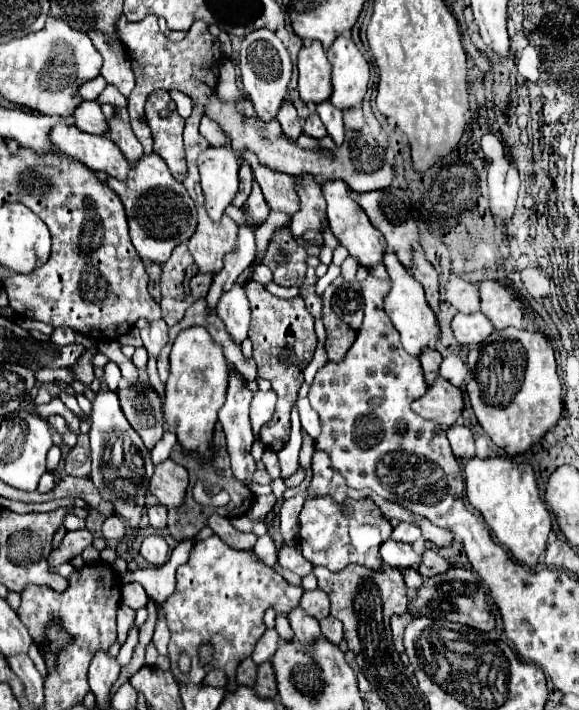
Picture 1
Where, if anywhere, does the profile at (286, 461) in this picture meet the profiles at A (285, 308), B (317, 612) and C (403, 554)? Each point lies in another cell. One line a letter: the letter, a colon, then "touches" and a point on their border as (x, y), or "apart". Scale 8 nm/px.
A: touches (290, 424)
B: apart
C: apart

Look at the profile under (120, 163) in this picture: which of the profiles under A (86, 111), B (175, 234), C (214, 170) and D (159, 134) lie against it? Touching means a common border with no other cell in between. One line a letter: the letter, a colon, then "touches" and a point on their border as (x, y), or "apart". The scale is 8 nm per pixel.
A: touches (89, 132)
B: touches (120, 178)
C: apart
D: apart

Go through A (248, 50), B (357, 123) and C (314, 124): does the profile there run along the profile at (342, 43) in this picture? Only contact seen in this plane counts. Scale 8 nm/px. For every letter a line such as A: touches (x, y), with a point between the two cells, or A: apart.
A: apart
B: touches (351, 107)
C: apart

